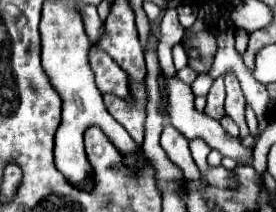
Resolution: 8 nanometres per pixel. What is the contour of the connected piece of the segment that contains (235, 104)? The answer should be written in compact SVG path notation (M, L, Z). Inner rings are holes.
M225 75L224 78L226 98L224 103L224 111L228 117L234 119L234 123L240 127L240 137L250 135L248 125L246 125L246 117L244 117L244 109L246 109L246 99L244 93L240 89L240 83L236 79L236 75Z

